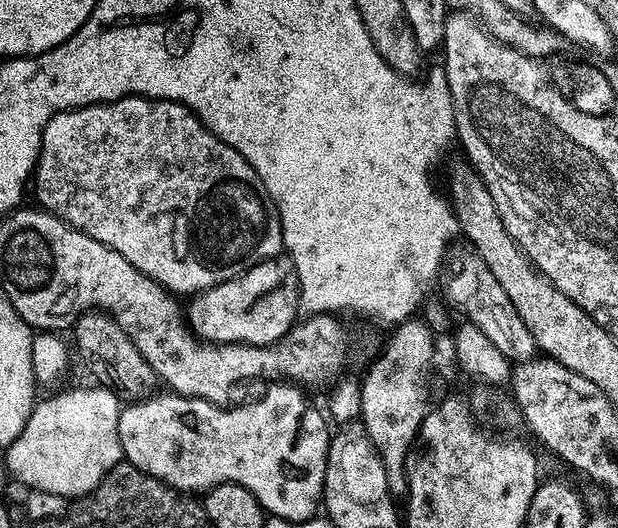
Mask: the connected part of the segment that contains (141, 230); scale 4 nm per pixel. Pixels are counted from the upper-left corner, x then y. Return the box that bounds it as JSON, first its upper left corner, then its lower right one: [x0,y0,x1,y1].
[35,96,283,296]

